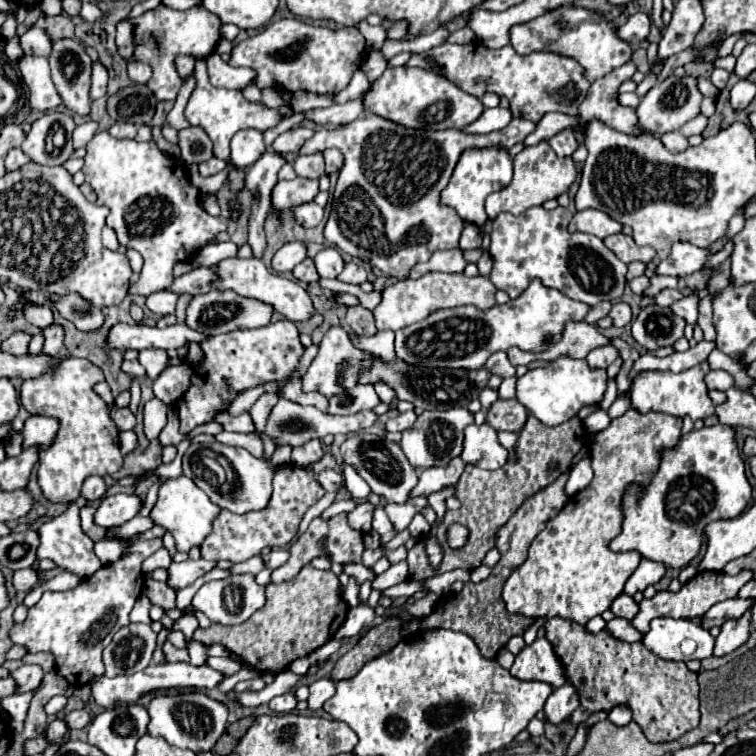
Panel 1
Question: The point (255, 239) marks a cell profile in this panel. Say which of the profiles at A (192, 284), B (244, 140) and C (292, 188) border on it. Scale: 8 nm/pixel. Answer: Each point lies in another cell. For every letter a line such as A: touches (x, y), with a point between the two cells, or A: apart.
A: apart
B: touches (259, 158)
C: touches (271, 194)

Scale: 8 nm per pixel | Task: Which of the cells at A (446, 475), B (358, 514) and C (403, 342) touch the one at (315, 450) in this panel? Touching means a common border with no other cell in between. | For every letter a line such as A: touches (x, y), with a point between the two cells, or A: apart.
A: apart
B: apart
C: apart

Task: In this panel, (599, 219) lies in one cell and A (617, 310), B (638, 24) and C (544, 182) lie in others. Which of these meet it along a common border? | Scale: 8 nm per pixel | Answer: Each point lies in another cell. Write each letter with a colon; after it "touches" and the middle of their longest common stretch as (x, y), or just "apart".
A: apart
B: apart
C: apart

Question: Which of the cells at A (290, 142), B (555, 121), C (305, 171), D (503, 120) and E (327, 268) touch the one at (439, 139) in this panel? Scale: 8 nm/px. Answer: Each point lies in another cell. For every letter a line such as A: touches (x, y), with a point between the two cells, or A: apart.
A: touches (304, 141)
B: touches (530, 133)
C: touches (310, 154)
D: touches (489, 132)
E: touches (335, 247)

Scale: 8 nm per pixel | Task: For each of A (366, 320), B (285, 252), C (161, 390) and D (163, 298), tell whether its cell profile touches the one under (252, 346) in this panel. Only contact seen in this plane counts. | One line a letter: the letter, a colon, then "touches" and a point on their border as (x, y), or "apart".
A: apart
B: apart
C: touches (189, 387)
D: apart

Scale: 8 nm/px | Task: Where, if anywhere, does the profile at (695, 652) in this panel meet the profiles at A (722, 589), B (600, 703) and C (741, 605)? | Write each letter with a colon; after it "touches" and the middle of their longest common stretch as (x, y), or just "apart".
A: touches (664, 616)
B: touches (659, 655)
C: touches (705, 628)

